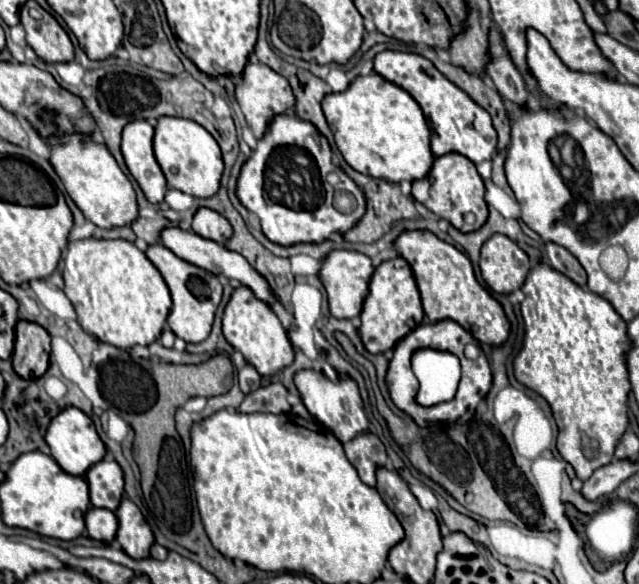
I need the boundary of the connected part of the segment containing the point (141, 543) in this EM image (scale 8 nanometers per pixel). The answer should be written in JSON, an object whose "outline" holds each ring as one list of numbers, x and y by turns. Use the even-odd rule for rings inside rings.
{"outline":[[123,496,119,508,115,510,117,518,119,518,119,530,117,530,117,542,121,544,121,548,137,558,143,560,149,556,149,550,155,542,151,526,147,524,147,520,143,518,141,510,127,498]]}

